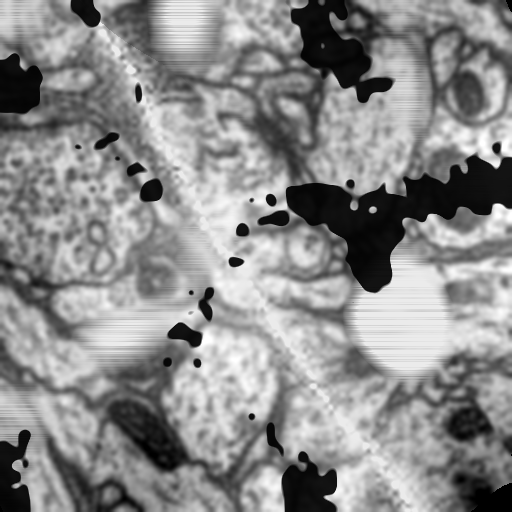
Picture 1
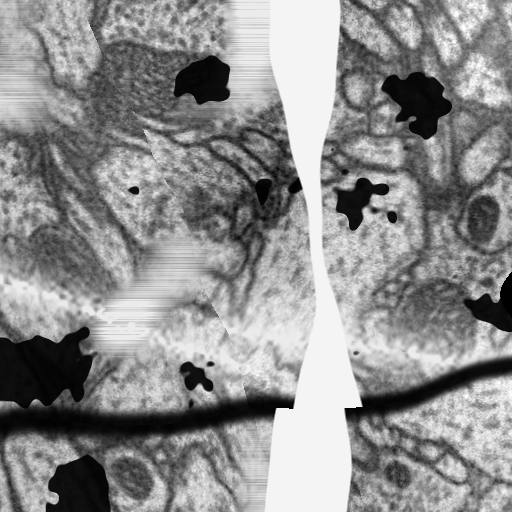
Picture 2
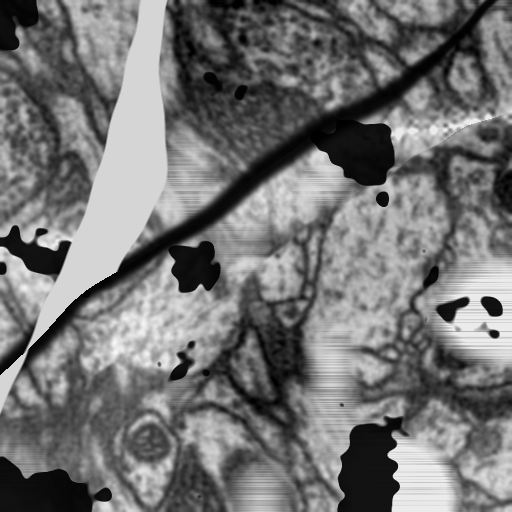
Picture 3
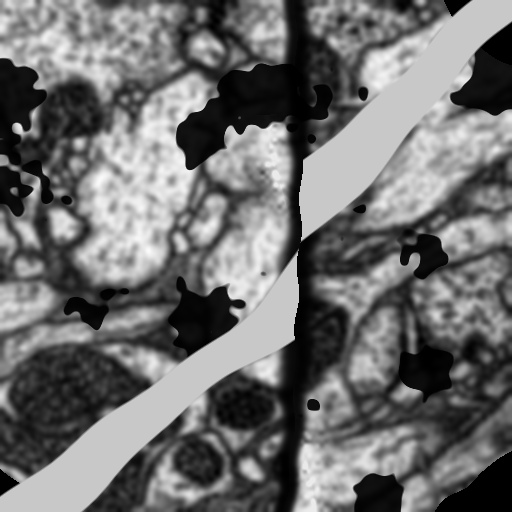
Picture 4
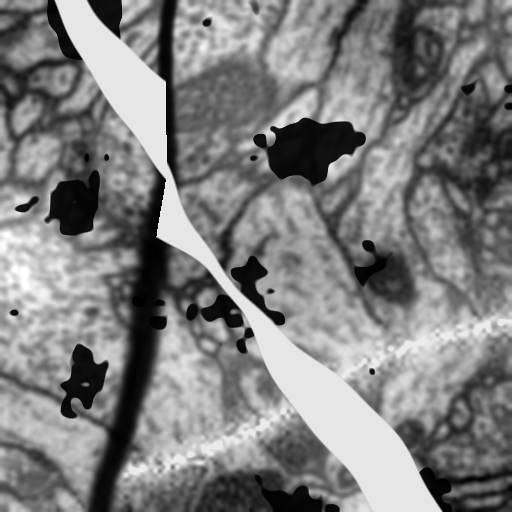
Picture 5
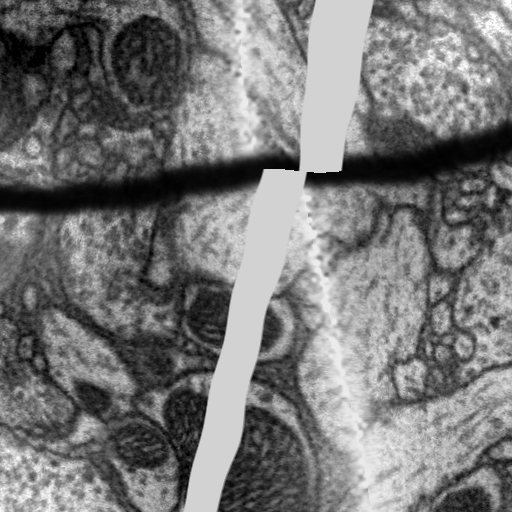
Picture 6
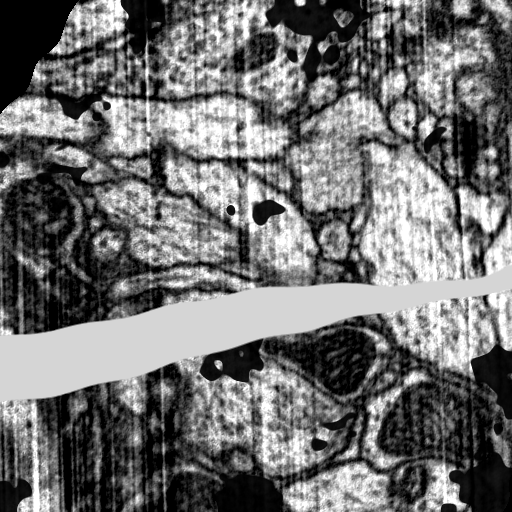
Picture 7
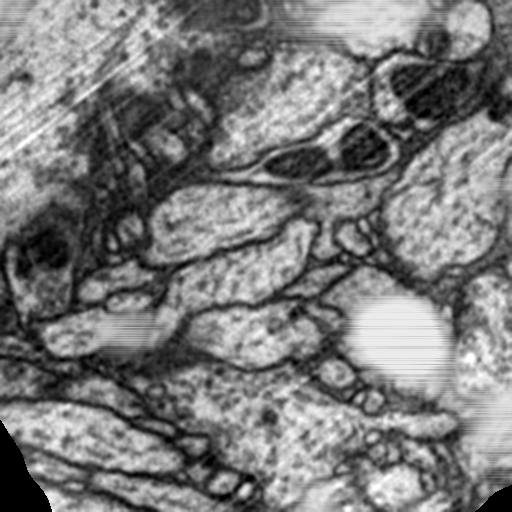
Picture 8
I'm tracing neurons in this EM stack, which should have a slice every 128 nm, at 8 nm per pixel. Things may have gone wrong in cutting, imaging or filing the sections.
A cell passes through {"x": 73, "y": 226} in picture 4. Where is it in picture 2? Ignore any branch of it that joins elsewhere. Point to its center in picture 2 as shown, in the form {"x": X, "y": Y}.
{"x": 247, "y": 363}

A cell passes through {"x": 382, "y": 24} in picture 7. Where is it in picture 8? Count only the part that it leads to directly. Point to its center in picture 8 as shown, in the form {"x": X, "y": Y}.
{"x": 423, "y": 457}

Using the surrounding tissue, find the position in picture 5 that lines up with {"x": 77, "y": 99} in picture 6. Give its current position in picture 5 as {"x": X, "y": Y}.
{"x": 473, "y": 106}

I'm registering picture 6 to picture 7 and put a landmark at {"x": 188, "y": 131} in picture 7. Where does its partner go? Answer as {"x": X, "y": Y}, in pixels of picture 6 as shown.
{"x": 352, "y": 145}

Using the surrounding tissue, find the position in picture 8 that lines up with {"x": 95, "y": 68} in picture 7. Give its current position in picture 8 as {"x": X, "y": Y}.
{"x": 93, "y": 387}

